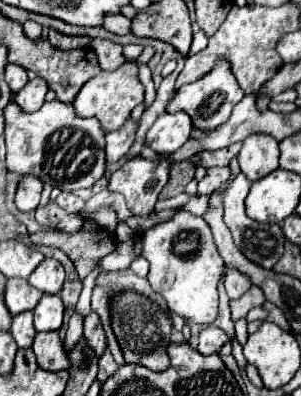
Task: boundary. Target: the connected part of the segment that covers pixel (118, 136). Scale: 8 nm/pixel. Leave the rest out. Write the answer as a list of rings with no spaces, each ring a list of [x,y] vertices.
[[[132,118],[122,126],[122,130],[114,130],[106,134],[106,166],[116,164],[132,146],[134,134],[138,124],[132,122]]]

